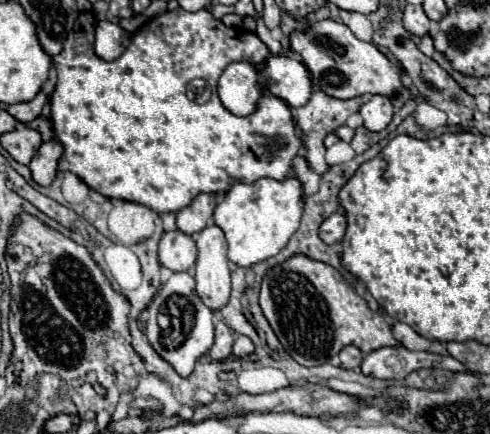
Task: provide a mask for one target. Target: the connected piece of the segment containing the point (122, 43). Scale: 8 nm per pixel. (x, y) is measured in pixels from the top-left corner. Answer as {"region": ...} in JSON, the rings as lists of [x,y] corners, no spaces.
{"region":[[[100,21],[95,28],[94,51],[104,61],[114,61],[126,51],[126,47],[130,45],[130,37],[132,35],[118,23]]]}

